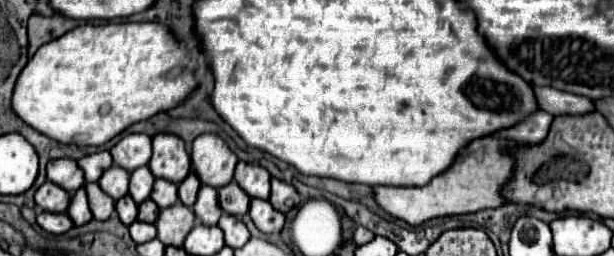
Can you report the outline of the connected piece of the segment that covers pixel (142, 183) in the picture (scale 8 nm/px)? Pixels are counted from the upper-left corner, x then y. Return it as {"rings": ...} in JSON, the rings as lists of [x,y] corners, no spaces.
{"rings":[[[141,166],[141,168],[133,170],[131,172],[131,182],[129,182],[129,194],[131,194],[131,198],[137,204],[141,204],[143,200],[147,200],[149,194],[151,194],[153,182],[155,182],[155,176],[151,174],[149,166]]]}

